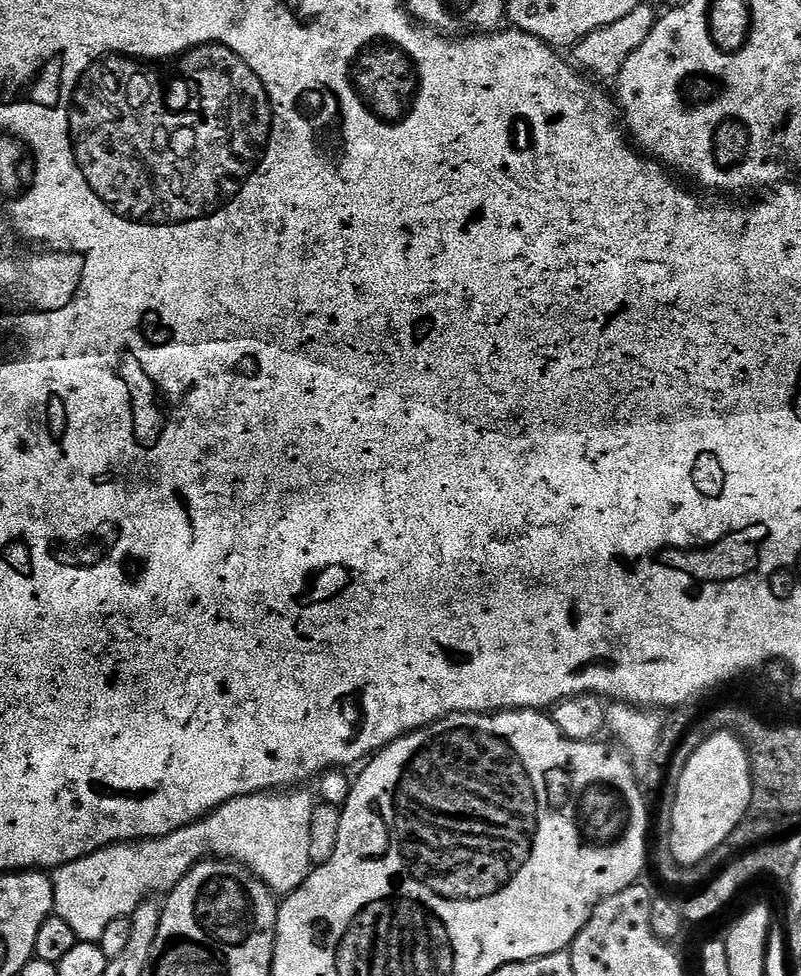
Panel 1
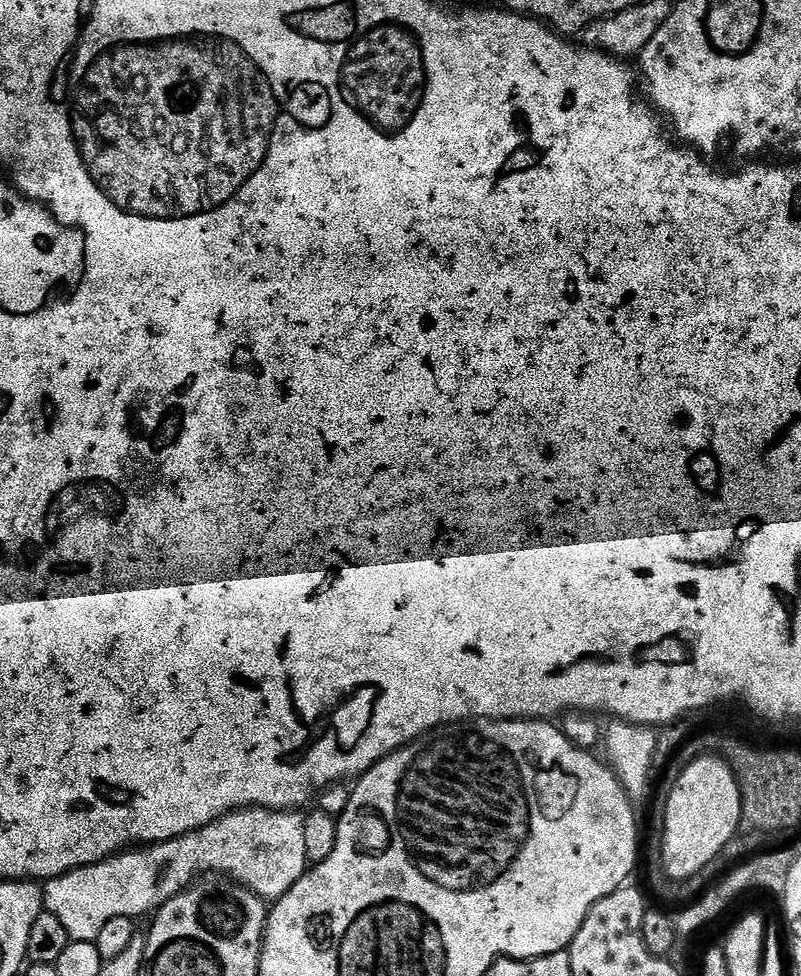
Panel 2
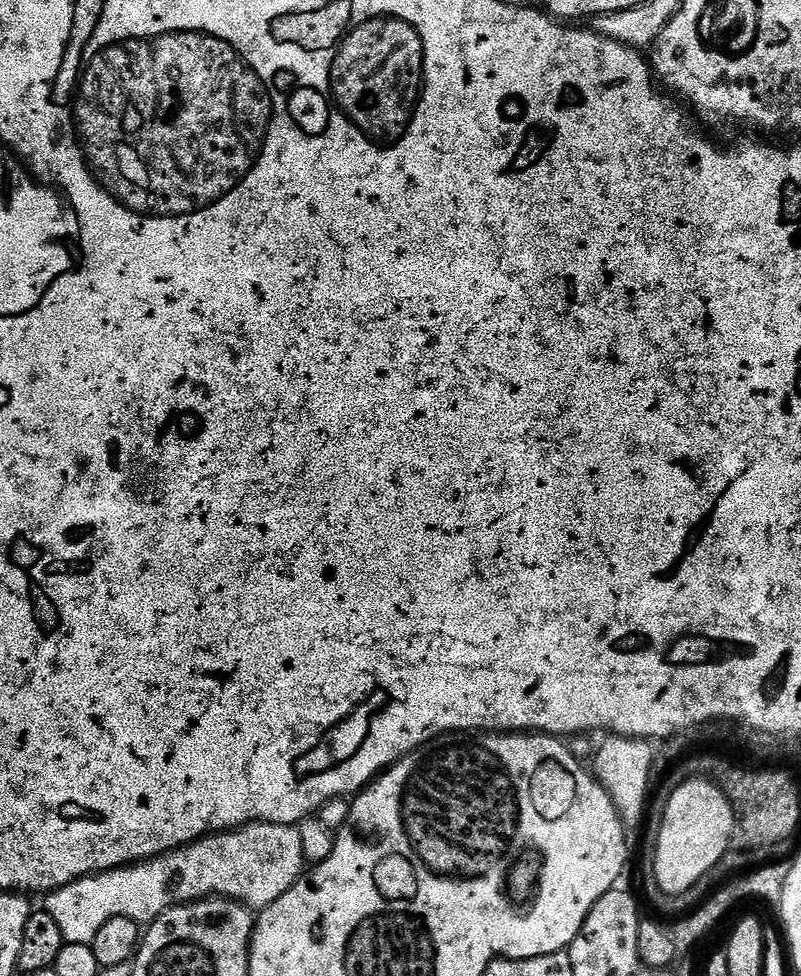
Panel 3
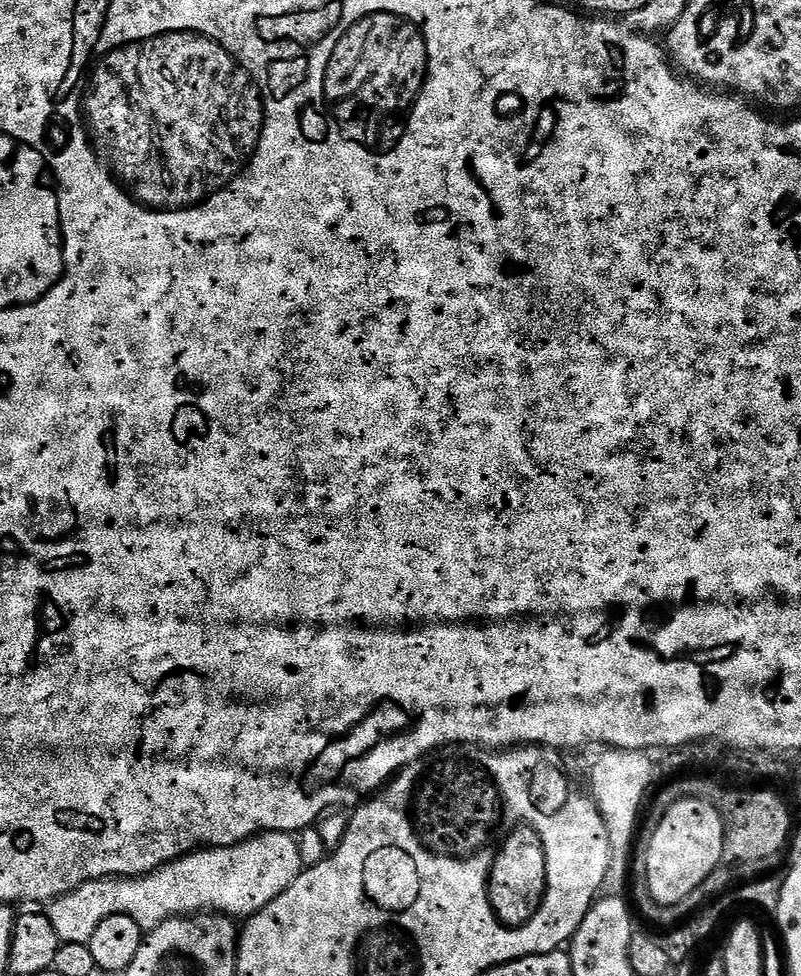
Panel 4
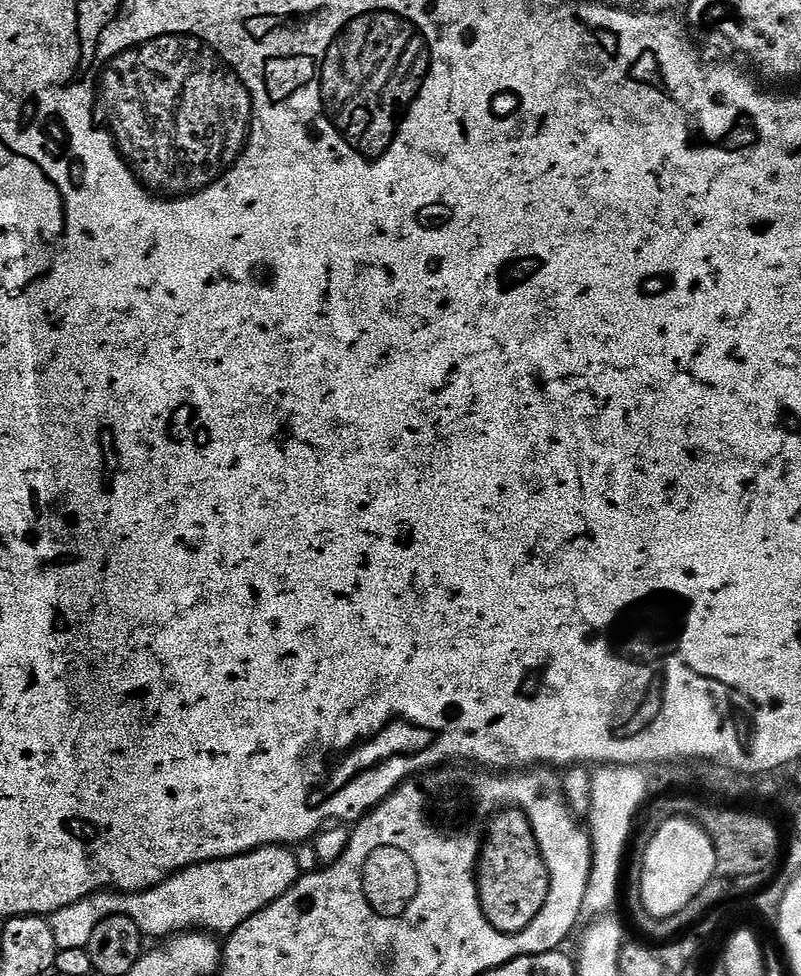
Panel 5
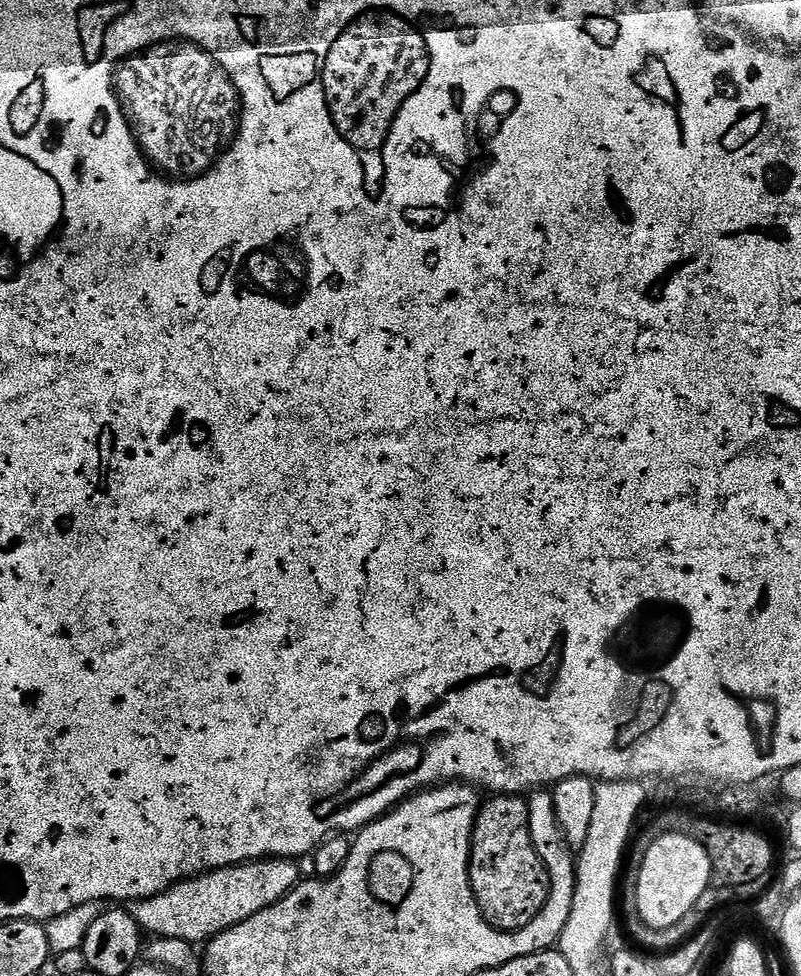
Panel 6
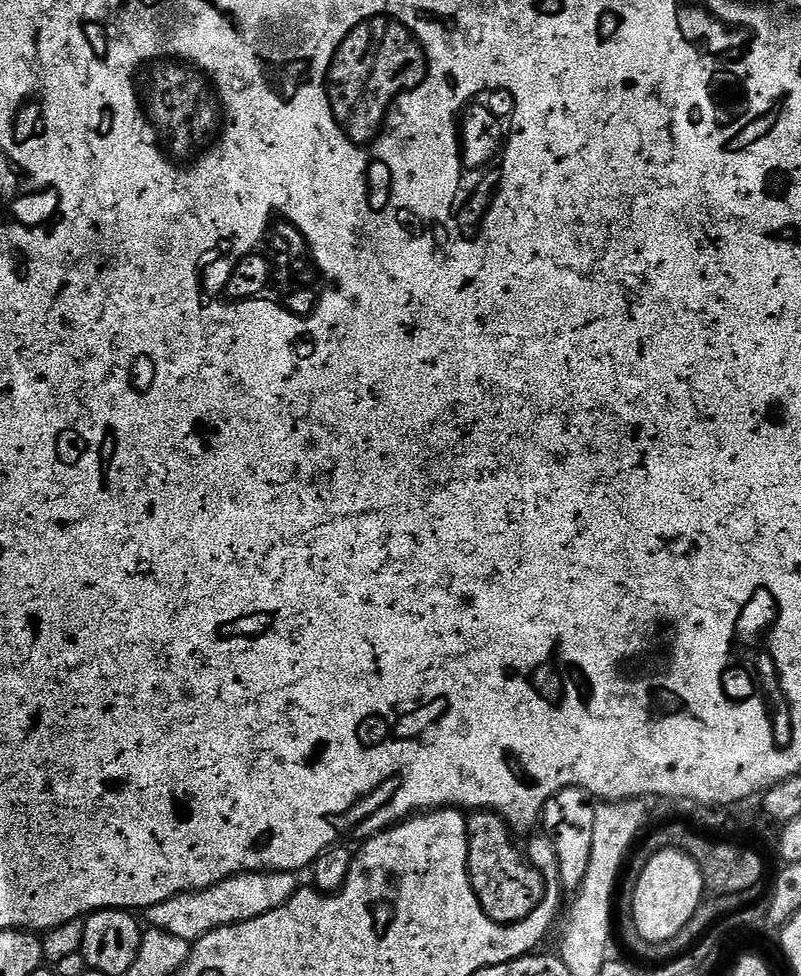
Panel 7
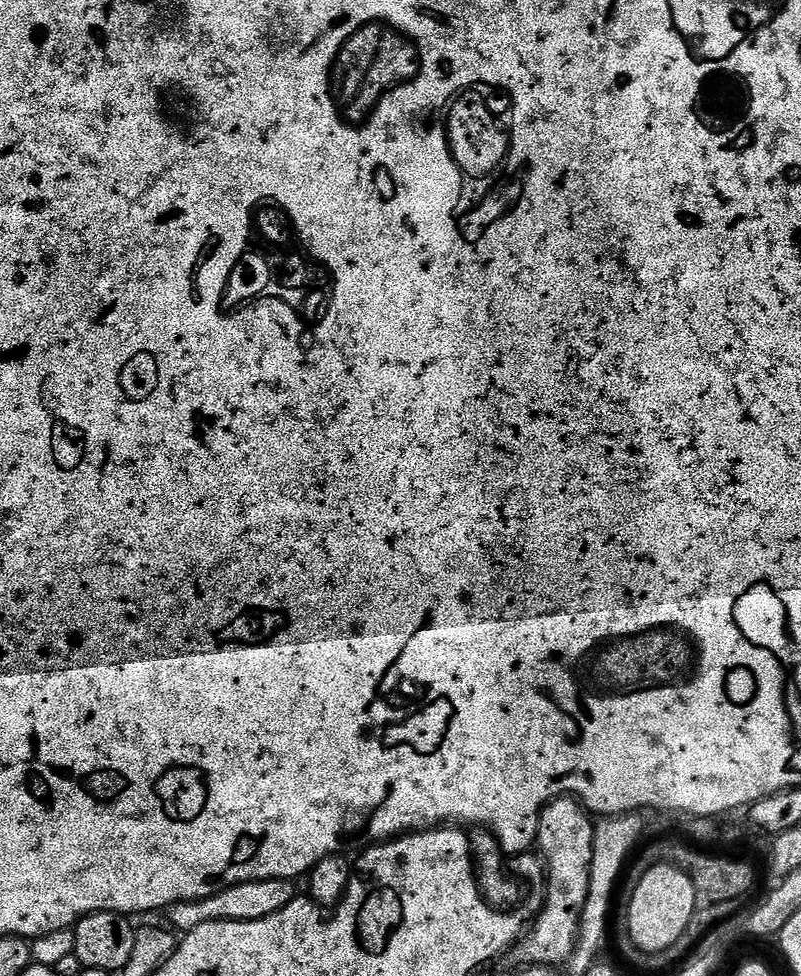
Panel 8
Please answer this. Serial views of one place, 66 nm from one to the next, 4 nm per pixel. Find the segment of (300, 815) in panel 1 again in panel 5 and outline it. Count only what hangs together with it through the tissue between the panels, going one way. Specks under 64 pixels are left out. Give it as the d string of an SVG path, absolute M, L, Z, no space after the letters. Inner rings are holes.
M311 842L295 845L294 851L288 846L271 844L265 848L255 848L244 856L191 864L145 892L95 892L70 906L62 906L62 910L53 912L47 919L50 930L54 930L56 947L62 951L87 949L94 926L111 916L130 918L148 938L167 938L178 932L193 930L227 934L242 926L246 918L282 898L286 890L296 885L302 873L314 872L317 868L318 854L314 854ZM292 852L296 852L296 856Z

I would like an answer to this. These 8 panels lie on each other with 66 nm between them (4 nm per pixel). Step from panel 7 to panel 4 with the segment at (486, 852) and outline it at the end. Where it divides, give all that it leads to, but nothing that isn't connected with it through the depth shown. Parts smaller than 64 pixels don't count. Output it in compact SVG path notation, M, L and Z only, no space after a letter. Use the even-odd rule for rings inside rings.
M517 825L501 841L488 877L488 897L497 920L508 928L528 924L537 913L548 889L548 857L541 839L528 825Z

